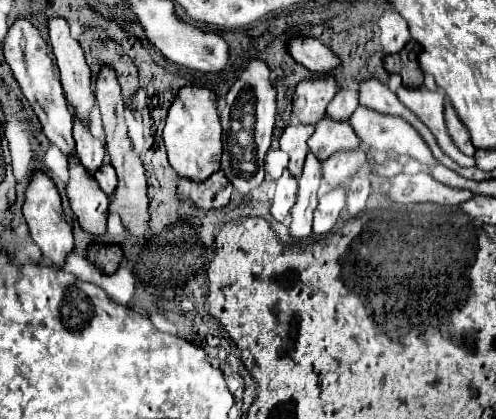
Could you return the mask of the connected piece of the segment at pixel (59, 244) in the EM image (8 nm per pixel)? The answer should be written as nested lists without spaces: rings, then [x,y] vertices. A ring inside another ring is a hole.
[[[33,171],[33,175],[31,175],[31,181],[25,191],[23,217],[29,225],[29,233],[31,233],[31,239],[35,241],[35,245],[43,251],[45,257],[49,257],[57,267],[61,267],[65,263],[65,255],[73,249],[73,233],[71,233],[71,225],[67,223],[67,217],[63,213],[59,191],[57,191],[53,179],[47,177],[43,171]]]

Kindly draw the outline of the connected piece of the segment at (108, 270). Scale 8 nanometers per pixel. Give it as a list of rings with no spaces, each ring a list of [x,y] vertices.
[[[117,243],[111,245],[89,245],[87,249],[87,259],[93,261],[105,275],[111,275],[117,271],[121,259],[123,259],[123,249]]]

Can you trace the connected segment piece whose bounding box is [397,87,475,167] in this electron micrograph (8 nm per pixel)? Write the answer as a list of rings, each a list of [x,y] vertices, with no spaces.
[[[399,87],[397,97],[403,105],[407,105],[435,135],[439,147],[443,153],[447,153],[455,163],[461,167],[471,167],[475,165],[475,157],[463,155],[453,139],[447,133],[445,125],[445,107],[443,107],[443,93],[441,91],[429,91],[427,87]]]

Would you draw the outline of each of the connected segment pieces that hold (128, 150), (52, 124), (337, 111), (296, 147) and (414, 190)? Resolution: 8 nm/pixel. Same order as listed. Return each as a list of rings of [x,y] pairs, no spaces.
[[[103,65],[95,77],[95,99],[103,117],[103,129],[105,129],[105,143],[107,143],[107,153],[111,157],[111,163],[117,171],[119,177],[119,185],[113,193],[113,199],[109,203],[109,211],[119,213],[123,225],[131,231],[133,237],[141,237],[147,233],[147,207],[149,207],[149,199],[147,199],[147,181],[145,181],[145,169],[143,163],[129,139],[127,133],[127,123],[125,123],[125,103],[121,97],[121,87],[117,83],[117,75],[115,69],[109,65]]]
[[[17,17],[15,23],[9,27],[9,31],[3,39],[3,55],[5,55],[5,61],[9,63],[21,91],[23,91],[23,95],[27,97],[35,115],[39,117],[39,121],[43,125],[43,133],[47,135],[47,139],[53,145],[57,145],[65,155],[71,155],[75,149],[75,141],[71,135],[73,119],[71,119],[71,113],[67,109],[67,101],[63,97],[55,59],[51,57],[49,45],[41,37],[39,29],[27,17]]]
[[[339,89],[335,99],[327,107],[327,115],[335,119],[349,119],[353,111],[359,107],[359,91],[357,89]]]
[[[287,125],[283,135],[281,135],[281,149],[289,155],[289,171],[299,177],[303,163],[305,163],[305,155],[309,151],[307,147],[307,139],[313,135],[313,125]]]
[[[429,173],[417,175],[395,175],[389,179],[391,187],[387,197],[395,205],[409,203],[437,203],[437,205],[459,205],[473,197],[467,189],[453,189],[435,181]]]

